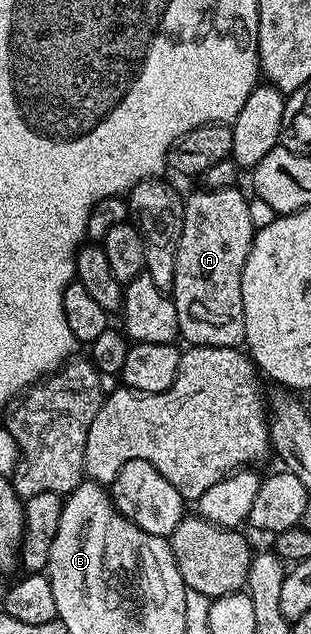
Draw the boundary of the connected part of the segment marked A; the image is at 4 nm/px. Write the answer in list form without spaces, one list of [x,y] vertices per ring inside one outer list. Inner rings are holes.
[[[199,187],[199,192],[194,192],[184,200],[184,211],[182,213],[182,233],[180,242],[176,250],[176,274],[174,275],[174,286],[172,289],[172,299],[176,306],[178,315],[178,331],[181,339],[190,346],[216,346],[217,348],[238,348],[245,341],[246,331],[244,330],[244,302],[242,301],[242,271],[244,262],[248,258],[248,250],[254,241],[256,229],[252,226],[252,217],[248,214],[250,200],[244,193],[238,192],[237,187],[232,188],[208,188]]]

